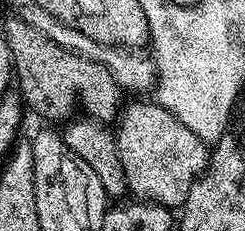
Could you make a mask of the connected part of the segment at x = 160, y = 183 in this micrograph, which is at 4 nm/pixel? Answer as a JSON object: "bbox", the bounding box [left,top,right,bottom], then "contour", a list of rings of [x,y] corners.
{"bbox":[114,101,209,208],"contour":[[[154,101],[130,103],[128,102],[122,108],[117,119],[119,131],[114,132],[115,144],[119,150],[119,160],[121,161],[121,169],[125,173],[127,188],[132,196],[159,203],[165,208],[182,208],[183,202],[189,197],[189,189],[193,189],[196,179],[207,168],[209,144],[201,141],[201,137],[197,137],[197,133],[190,131],[186,125],[181,125],[181,121],[177,121],[177,117],[173,117],[173,113],[169,113],[169,109],[165,109],[160,103]]]}

